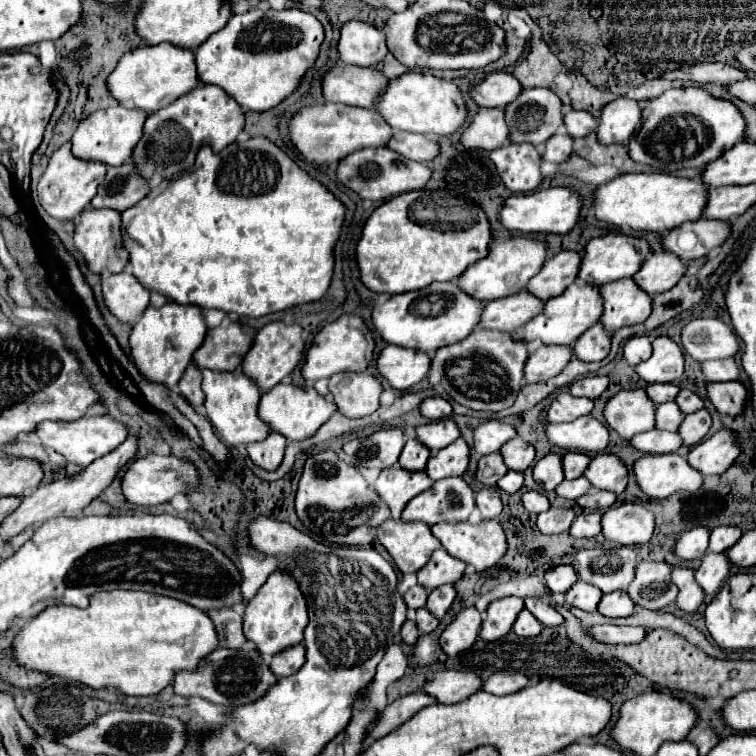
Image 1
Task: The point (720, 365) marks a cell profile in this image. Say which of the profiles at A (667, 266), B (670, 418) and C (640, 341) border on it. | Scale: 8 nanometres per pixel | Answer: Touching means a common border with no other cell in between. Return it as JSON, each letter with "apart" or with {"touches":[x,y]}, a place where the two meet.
{"A":"apart","B":"apart","C":"apart"}

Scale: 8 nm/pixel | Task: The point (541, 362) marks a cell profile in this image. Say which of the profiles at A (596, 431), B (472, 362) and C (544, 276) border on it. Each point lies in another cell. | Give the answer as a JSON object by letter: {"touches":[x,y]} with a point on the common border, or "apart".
{"A":"apart","B":{"touches":[523,368]},"C":"apart"}

